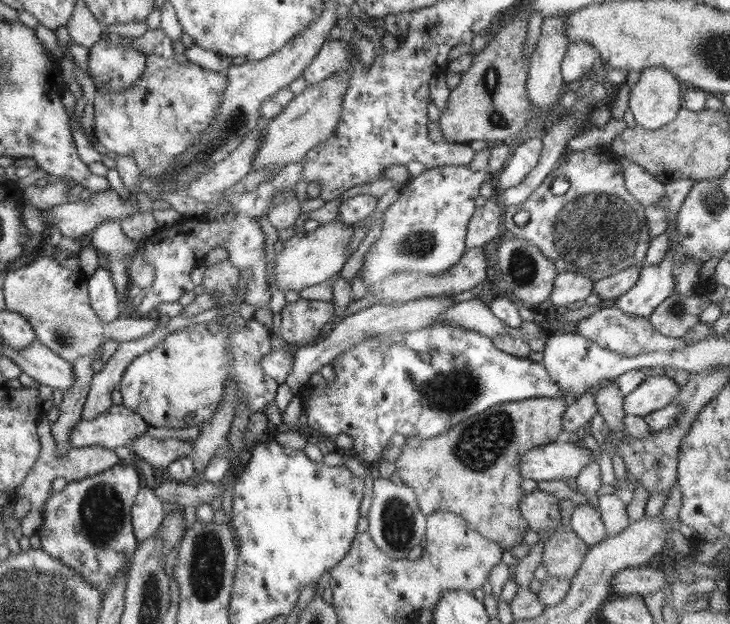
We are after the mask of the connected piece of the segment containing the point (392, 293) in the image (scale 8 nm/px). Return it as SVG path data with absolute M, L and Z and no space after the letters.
M482 247L466 249L458 263L453 267L448 268L442 275L421 275L414 271L400 271L389 274L383 278L378 284L374 284L372 288L367 288L368 293L375 295L379 300L396 300L399 304L407 303L408 301L418 300L425 297L434 297L441 295L455 295L464 291L472 291L486 278L486 256Z

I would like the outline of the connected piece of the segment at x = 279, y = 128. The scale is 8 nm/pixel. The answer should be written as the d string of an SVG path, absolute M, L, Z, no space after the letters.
M340 72L322 80L320 84L307 86L302 94L294 97L276 116L266 120L260 149L254 157L253 170L261 168L282 168L290 163L298 163L320 143L330 139L340 122L344 93L348 90L348 72Z

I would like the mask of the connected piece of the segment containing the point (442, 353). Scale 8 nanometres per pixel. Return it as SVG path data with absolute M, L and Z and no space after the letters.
M432 323L406 332L400 343L390 342L382 335L366 337L342 351L330 366L336 373L334 380L326 381L322 388L306 388L298 394L303 399L308 426L328 436L337 437L339 433L350 435L353 438L350 454L368 466L377 463L384 446L394 434L432 438L448 432L464 419L503 402L565 396L565 392L549 377L542 361L513 357L496 348L491 338L448 323Z

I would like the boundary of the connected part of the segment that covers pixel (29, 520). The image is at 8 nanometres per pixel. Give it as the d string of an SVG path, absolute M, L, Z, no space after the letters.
M46 413L41 417L37 427L38 441L40 441L40 456L36 459L33 470L28 472L28 476L24 478L24 483L16 488L16 494L13 501L18 502L20 499L28 499L32 503L32 510L28 512L26 517L22 518L20 524L20 532L23 536L30 539L40 529L42 522L44 522L44 502L50 496L51 488L55 478L66 479L67 482L82 480L87 476L94 476L100 474L109 468L112 468L116 463L120 462L119 456L109 448L103 446L89 446L89 447L74 447L68 449L63 457L59 457L57 453L57 446L51 433L51 421L48 419Z

